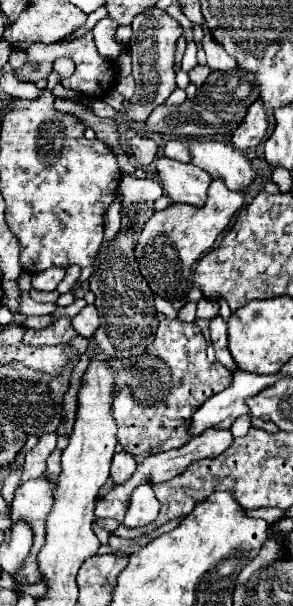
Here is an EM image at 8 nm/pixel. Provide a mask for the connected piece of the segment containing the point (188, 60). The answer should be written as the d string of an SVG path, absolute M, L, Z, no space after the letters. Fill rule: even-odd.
M188 37L187 48L181 62L181 69L189 72L197 64L197 46L192 38Z

